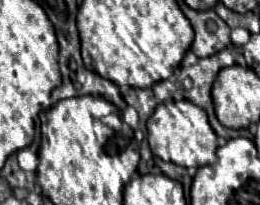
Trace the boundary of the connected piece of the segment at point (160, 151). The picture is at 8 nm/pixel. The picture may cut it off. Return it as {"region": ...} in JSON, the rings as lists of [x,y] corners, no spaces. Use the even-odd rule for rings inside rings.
{"region":[[[182,99],[177,102],[178,111],[172,113],[164,103],[158,105],[154,115],[148,119],[148,143],[150,149],[156,157],[162,161],[172,161],[182,167],[202,167],[202,165],[212,165],[216,161],[216,149],[218,149],[218,137],[212,131],[206,113]]]}

